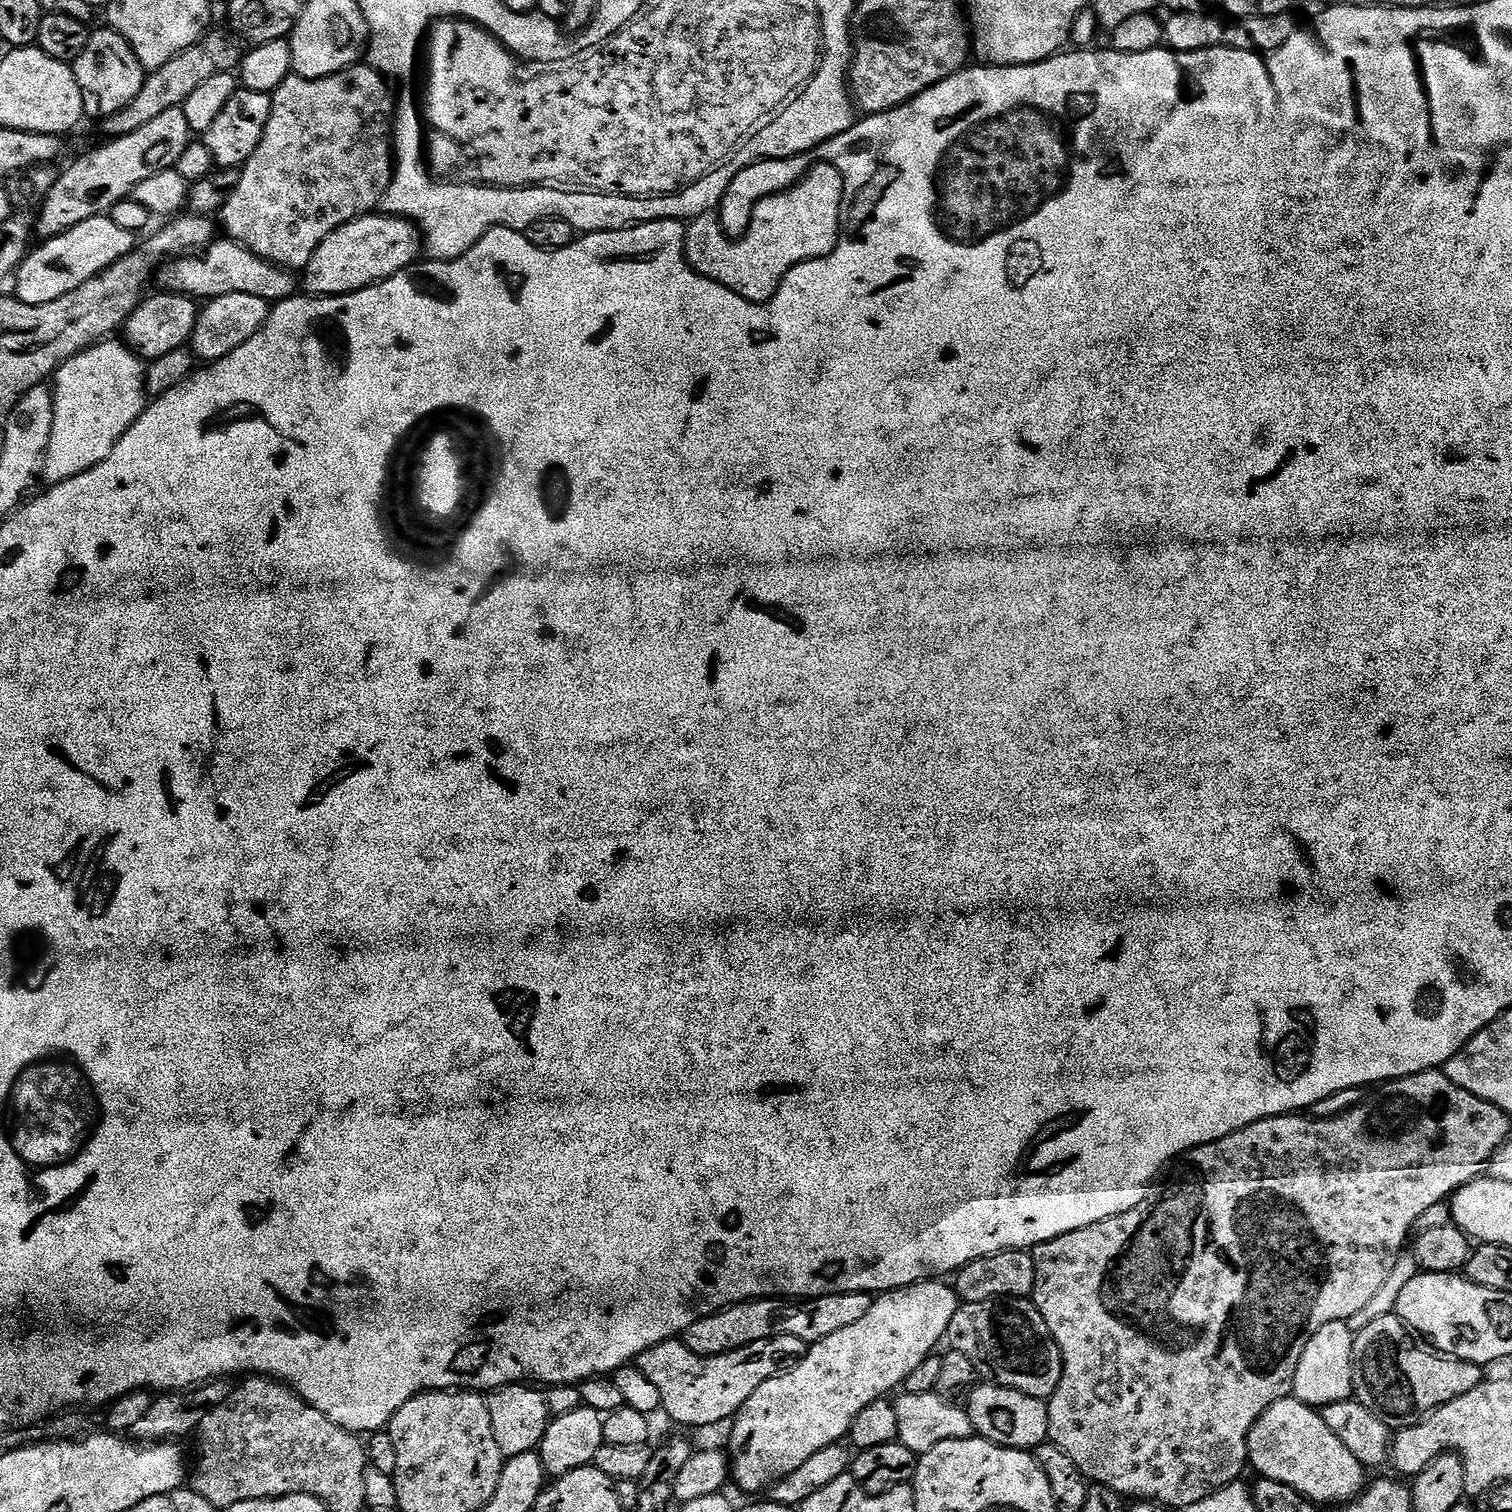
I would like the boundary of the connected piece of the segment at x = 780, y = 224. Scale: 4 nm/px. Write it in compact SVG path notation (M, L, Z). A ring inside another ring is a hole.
M817 163L794 187L762 198L754 206L747 221L748 229L740 239L729 239L724 235L720 217L715 211L695 216L694 219L687 221L684 230L684 258L698 276L704 276L716 284L726 286L726 290L746 298L752 304L766 304L776 297L780 283L786 278L786 274L790 274L790 270L811 260L821 260L836 249L836 244L840 241L843 210L842 174L838 174L833 164Z

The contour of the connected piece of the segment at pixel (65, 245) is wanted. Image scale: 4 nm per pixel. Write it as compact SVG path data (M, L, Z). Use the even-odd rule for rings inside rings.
M111 215L95 216L86 222L78 222L70 230L53 240L43 241L33 247L28 257L20 263L14 273L16 299L26 306L46 306L46 302L54 302L90 282L90 278L106 272L111 264L117 264L123 256L129 256L138 243L137 233L122 230L122 226L112 221Z

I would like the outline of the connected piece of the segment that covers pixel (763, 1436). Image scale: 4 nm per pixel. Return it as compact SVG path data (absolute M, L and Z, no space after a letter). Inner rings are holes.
M921 1278L915 1284L877 1295L858 1322L813 1343L792 1367L762 1382L754 1394L747 1396L730 1424L732 1437L728 1440L727 1451L730 1453L734 1484L736 1480L737 1486L744 1492L771 1489L772 1485L786 1478L786 1474L794 1474L794 1470L798 1470L806 1458L818 1454L818 1450L841 1443L851 1433L854 1418L858 1418L870 1402L895 1393L904 1380L937 1351L936 1347L947 1337L950 1322L961 1306L962 1300L955 1287L940 1280L943 1279Z

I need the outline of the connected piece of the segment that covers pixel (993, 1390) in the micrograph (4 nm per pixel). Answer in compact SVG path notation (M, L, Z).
M995 1382L987 1383L977 1383L966 1398L966 1411L972 1423L972 1430L979 1439L989 1440L992 1444L1001 1444L1004 1448L1025 1450L1035 1450L1048 1440L1048 1405L1045 1401Z

